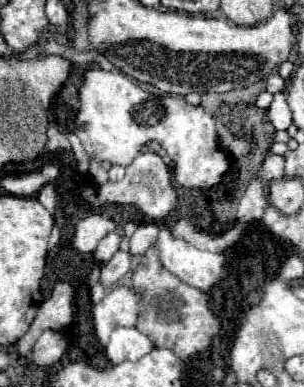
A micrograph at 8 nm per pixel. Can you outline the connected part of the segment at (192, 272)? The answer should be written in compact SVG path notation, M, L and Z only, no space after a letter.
M168 226L160 228L156 248L160 254L162 266L184 284L200 288L204 298L208 296L208 306L210 306L210 288L226 274L224 256L194 248L186 240L172 236Z

